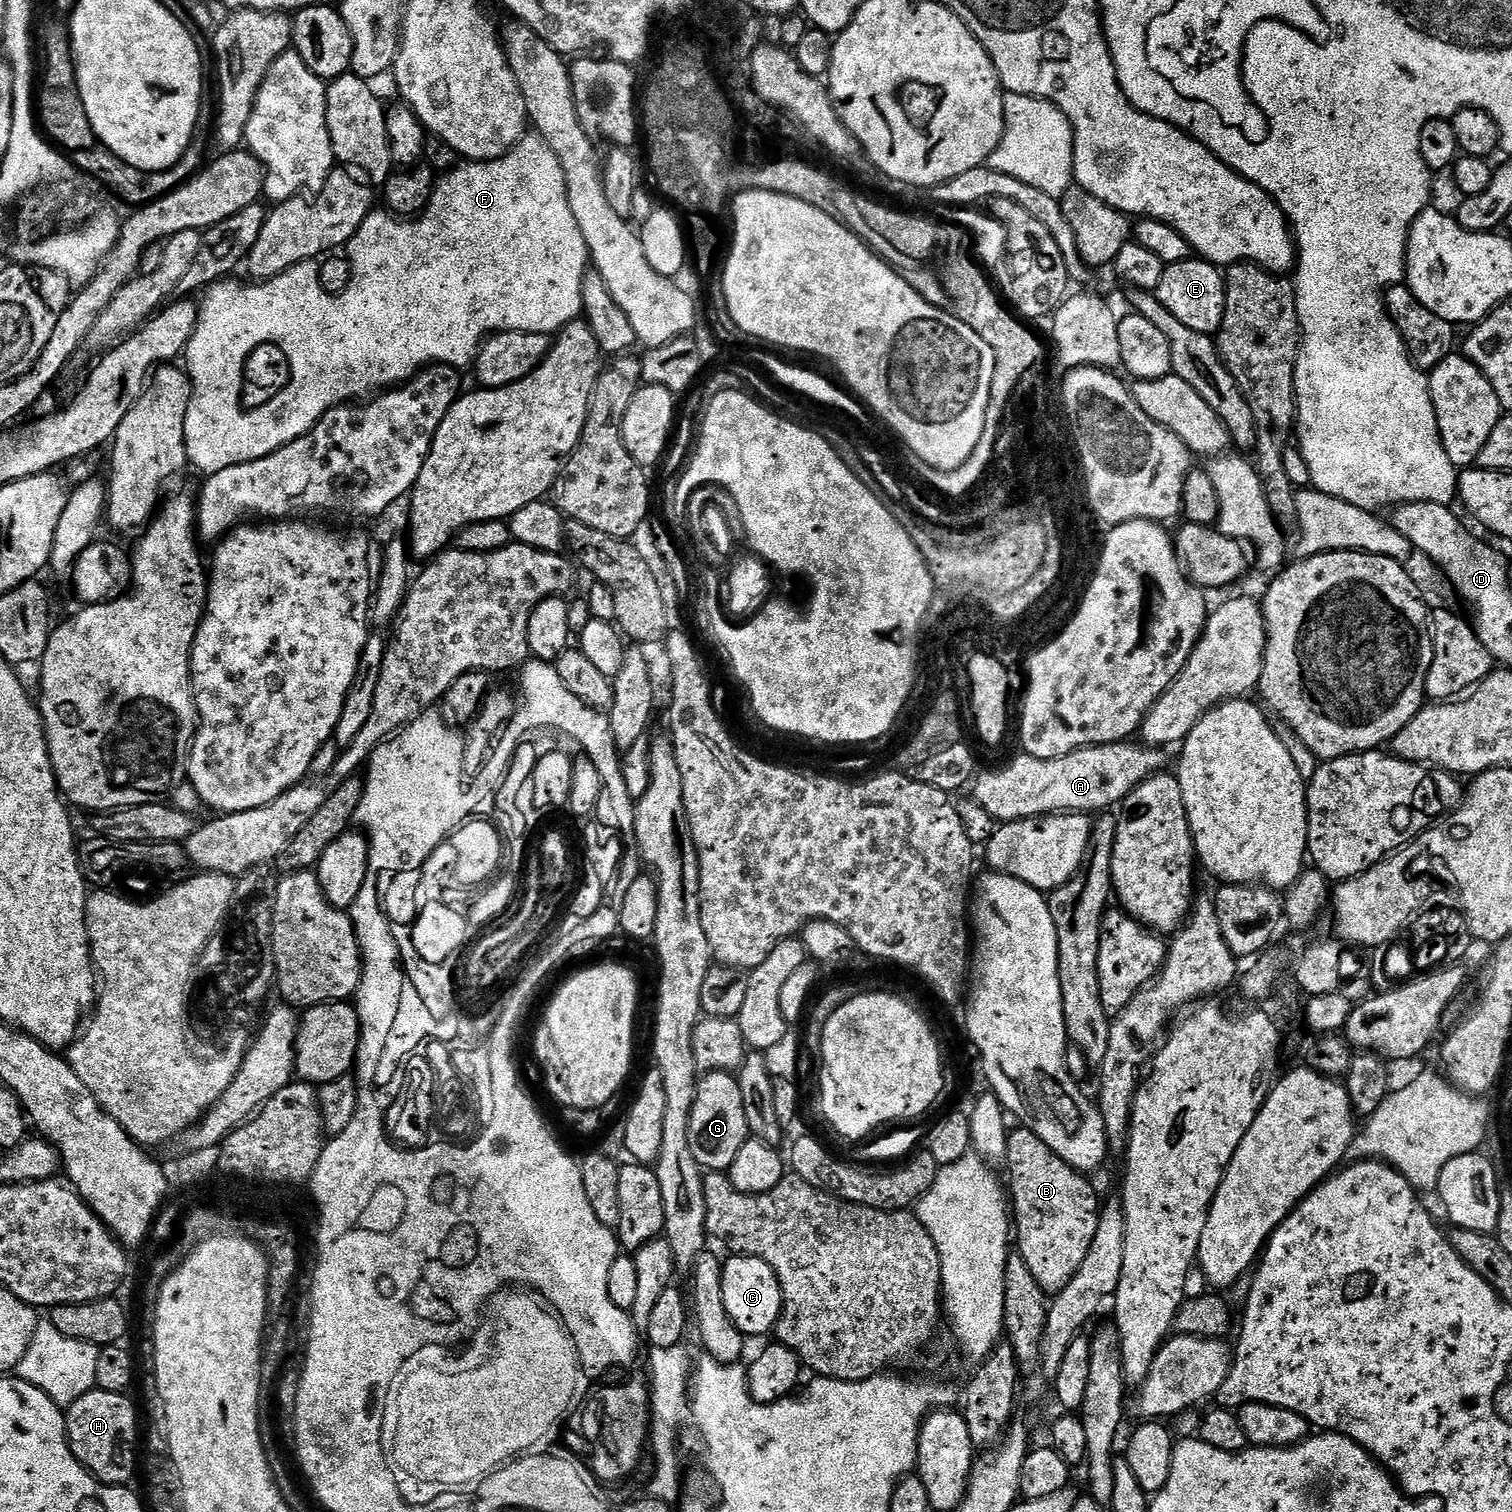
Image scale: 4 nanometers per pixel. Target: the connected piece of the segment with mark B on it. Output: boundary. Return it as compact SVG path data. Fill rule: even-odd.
M1016 1126L1008 1133L1008 1180L1010 1204L1014 1209L1014 1240L1020 1244L1040 1244L1027 1249L1030 1270L1039 1273L1040 1260L1048 1260L1056 1244L1072 1244L1073 1257L1079 1258L1090 1250L1098 1230L1101 1197L1096 1196L1089 1177L1071 1168L1058 1158L1030 1129Z

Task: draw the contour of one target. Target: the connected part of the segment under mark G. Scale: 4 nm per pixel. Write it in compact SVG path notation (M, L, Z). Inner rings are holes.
M706 1072L696 1081L696 1097L690 1114L690 1150L694 1150L694 1158L701 1169L708 1172L727 1173L728 1167L738 1158L738 1150L750 1138L746 1110L742 1106L742 1090L738 1090L735 1075L730 1072Z

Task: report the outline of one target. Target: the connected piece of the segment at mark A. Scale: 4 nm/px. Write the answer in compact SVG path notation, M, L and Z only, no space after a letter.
M1140 742L1096 744L1093 748L1074 750L1062 758L1019 755L997 772L981 771L971 785L971 799L996 822L1028 820L1031 816L1055 816L1065 812L1100 814L1123 805L1125 798L1139 784L1165 771L1165 753Z

